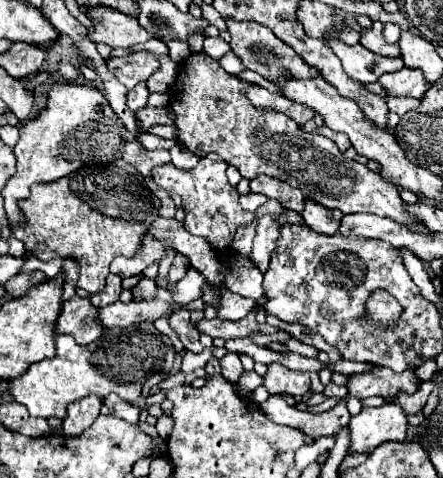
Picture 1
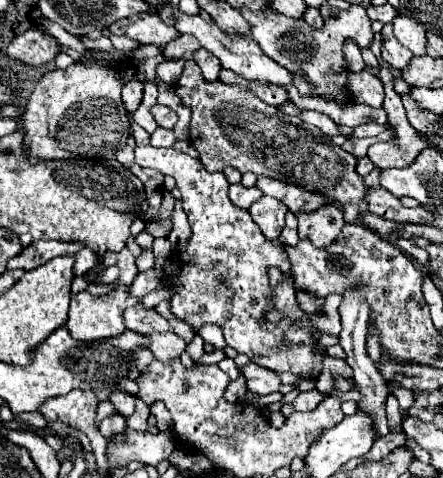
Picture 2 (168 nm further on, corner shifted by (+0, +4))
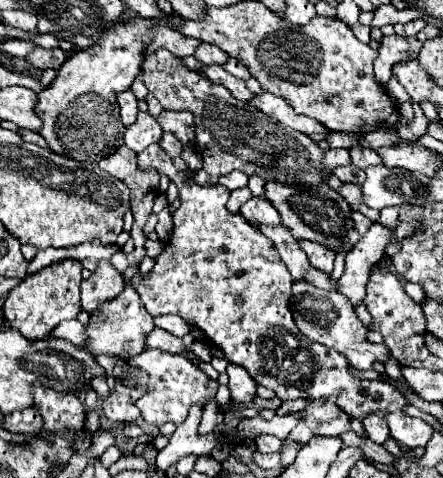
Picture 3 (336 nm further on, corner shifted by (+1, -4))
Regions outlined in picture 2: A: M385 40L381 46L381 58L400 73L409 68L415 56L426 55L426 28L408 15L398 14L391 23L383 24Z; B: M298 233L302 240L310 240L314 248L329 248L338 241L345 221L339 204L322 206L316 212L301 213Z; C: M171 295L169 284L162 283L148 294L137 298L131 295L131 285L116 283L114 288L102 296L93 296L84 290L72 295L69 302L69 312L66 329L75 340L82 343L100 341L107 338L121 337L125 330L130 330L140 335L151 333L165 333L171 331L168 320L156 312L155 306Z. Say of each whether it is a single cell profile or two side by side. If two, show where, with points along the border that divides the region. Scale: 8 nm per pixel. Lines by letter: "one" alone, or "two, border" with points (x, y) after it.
A: two, border (391, 22), (393, 35), (414, 56)
B: one
C: two, border (154, 307), (145, 306), (141, 303), (135, 303), (128, 307), (122, 313), (127, 329)

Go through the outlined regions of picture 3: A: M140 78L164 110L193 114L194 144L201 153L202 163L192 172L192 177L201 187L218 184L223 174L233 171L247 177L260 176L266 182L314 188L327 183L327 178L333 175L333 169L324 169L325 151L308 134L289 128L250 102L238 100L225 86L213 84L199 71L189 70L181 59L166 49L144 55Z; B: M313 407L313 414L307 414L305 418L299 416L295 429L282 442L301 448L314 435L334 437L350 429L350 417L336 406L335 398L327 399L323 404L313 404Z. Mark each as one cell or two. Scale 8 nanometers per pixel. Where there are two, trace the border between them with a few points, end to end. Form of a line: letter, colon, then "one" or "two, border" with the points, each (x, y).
A: one
B: one

